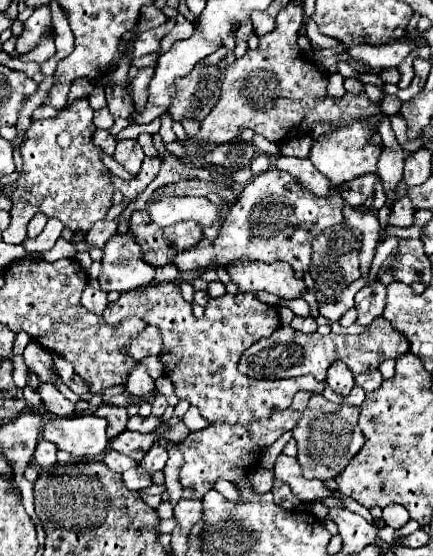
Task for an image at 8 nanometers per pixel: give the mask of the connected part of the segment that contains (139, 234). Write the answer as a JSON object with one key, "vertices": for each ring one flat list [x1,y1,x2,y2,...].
{"vertices":[[149,205,133,212,129,231,135,235,137,243,143,249,145,261,149,261,151,265,169,265,179,251,187,251,201,241,203,231,195,223,175,223,169,227,159,227,149,219,147,209]]}

